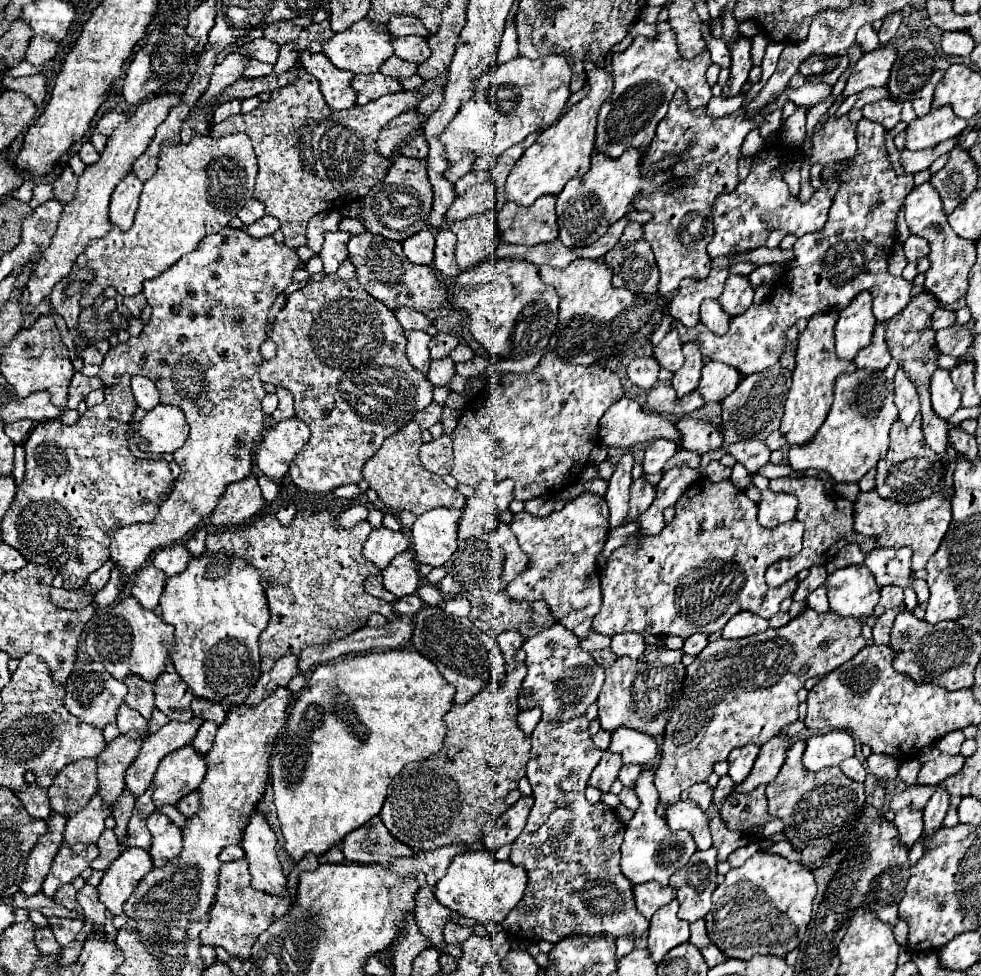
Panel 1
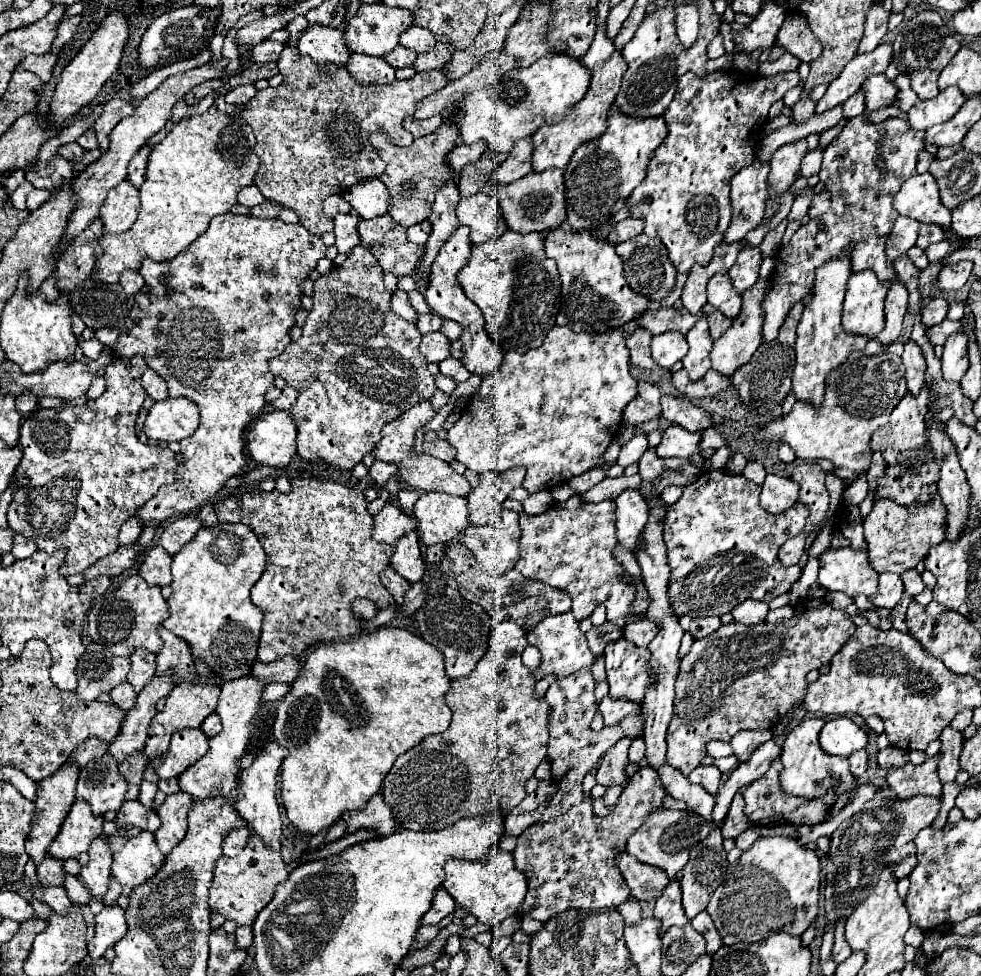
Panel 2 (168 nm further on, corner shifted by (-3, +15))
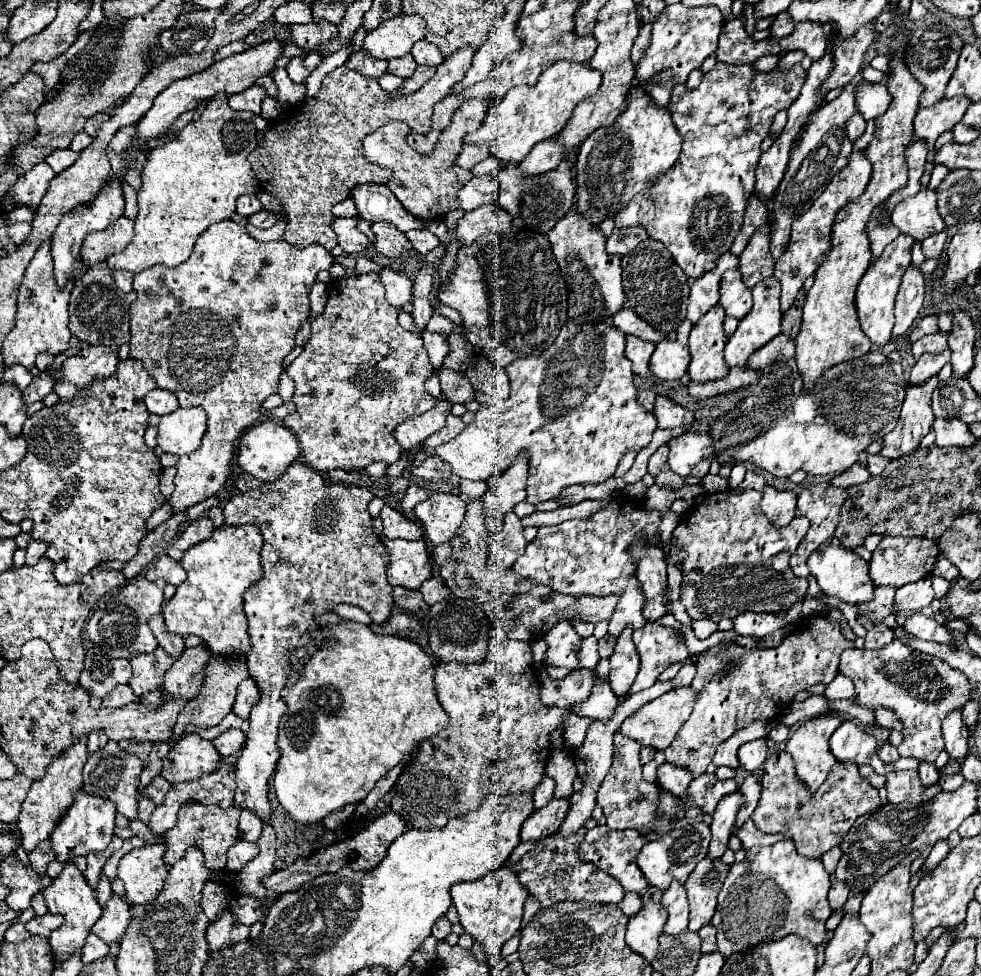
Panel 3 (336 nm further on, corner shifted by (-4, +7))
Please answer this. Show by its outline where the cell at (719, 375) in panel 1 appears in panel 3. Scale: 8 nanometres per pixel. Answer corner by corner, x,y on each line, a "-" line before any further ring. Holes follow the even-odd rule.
768,277
764,281
760,281
754,289
754,307
750,309
750,313
740,319
740,325
736,329
734,335
730,335
724,355
726,355
726,363
730,367
744,367
748,357
760,349
762,345
766,345
766,341
772,341
778,333
780,333
780,323
782,323
782,311
780,311
780,281
776,277

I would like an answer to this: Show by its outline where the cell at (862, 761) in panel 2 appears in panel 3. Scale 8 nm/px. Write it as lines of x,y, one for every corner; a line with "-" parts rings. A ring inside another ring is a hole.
860,765
860,775
862,775
872,787
876,787
876,789
884,787
884,783
886,783
886,777
884,777
884,775
878,775
870,765

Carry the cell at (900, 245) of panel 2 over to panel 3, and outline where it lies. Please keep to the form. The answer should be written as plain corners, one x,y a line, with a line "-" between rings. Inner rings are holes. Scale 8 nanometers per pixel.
898,235
878,257
878,261
874,265
868,267
866,275
862,277
860,285
858,285
858,295
856,295
856,309
858,309
858,317
860,317
860,325
862,331
870,337
872,343
884,345
890,341
892,335
892,327
894,327
894,301
896,301
896,293
900,287
900,279
904,275
904,271
910,265
910,245
914,243
912,237
906,235

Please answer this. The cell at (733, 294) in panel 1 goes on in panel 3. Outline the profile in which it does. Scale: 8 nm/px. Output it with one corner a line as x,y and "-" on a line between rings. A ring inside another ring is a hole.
764,223
756,229
750,243
740,255
740,273
742,281
752,289
758,281
774,273
774,257
770,255
770,223

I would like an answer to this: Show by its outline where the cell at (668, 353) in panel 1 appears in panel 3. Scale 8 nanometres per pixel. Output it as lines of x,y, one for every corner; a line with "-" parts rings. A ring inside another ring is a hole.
674,339
660,341
650,359
650,371
662,381
680,379
688,371
688,365
690,365
688,347
680,345

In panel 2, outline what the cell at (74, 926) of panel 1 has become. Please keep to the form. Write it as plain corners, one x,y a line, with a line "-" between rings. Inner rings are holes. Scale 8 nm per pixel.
41,887
37,891
31,891
31,895
35,899
39,899
39,901
45,901
61,917
71,913
73,905
71,905
71,901
69,901
69,897
67,897
63,887

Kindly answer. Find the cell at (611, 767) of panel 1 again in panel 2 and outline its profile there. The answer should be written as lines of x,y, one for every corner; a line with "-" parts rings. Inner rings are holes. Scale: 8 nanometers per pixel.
629,737
619,739
611,749
607,749
607,753
601,757
599,761
599,769
597,769
597,783
603,787
611,787
611,785
627,785
629,777
625,777
625,765
627,761
627,749
631,745

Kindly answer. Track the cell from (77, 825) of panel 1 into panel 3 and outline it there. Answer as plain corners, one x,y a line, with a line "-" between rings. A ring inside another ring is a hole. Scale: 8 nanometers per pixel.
108,741
102,749
94,751
84,765
84,791
114,801
118,813
122,813
126,819
134,819
138,817
138,797
140,797
138,785
140,785
142,769
144,767
138,757
120,749
118,743

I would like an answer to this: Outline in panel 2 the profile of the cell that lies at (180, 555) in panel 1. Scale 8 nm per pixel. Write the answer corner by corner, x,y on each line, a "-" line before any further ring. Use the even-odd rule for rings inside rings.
187,515
181,517
177,521
167,523
167,527
163,529
161,537
159,537
159,545
169,553
175,555
185,543
189,543
195,533
201,529
201,521
197,521
195,515

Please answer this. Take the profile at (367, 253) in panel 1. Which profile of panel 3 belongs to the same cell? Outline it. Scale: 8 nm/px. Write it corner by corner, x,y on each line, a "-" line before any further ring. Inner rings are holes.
374,223
372,231
376,233
376,251
386,255
386,257
400,257
404,259
410,247
410,241
404,237
404,233
400,233
398,229
394,229
394,225
386,225
386,223

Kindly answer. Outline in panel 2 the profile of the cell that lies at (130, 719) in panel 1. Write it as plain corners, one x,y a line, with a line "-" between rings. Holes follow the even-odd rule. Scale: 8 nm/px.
123,681
121,685
117,685
109,695
111,695
113,703
119,709
123,709
123,711
129,711
135,705
135,701
137,701
137,693
133,691
133,687
127,681

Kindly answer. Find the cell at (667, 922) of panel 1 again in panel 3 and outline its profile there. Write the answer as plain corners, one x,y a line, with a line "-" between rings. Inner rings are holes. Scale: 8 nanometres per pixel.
674,881
668,891
662,895
662,905
668,911
668,921
664,925
664,933
678,935
688,927
688,899
684,887

